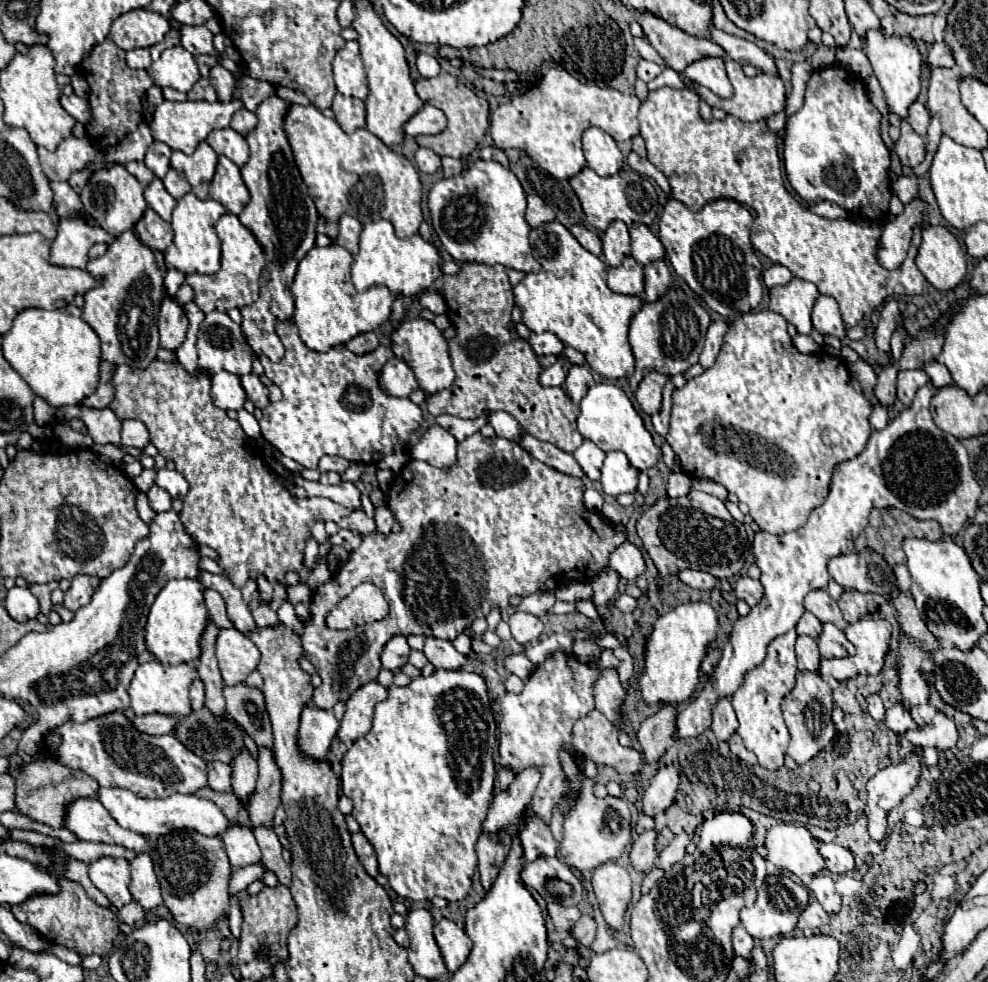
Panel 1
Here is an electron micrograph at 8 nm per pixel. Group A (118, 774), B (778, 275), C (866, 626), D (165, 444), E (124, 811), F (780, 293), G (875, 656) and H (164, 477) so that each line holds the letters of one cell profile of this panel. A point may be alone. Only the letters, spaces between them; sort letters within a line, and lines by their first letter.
A
B
C G
D
E
F
H

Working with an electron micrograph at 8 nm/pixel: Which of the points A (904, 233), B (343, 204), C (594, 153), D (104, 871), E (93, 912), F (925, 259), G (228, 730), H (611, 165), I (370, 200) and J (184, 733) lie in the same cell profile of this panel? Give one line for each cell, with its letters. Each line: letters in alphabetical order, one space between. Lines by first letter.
A
B I
C H
D
E
F
G J

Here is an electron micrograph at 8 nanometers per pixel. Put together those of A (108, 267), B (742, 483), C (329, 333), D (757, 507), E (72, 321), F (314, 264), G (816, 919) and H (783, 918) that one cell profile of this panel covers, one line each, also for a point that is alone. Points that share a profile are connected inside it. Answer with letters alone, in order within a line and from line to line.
A
B D
C F
E
G
H

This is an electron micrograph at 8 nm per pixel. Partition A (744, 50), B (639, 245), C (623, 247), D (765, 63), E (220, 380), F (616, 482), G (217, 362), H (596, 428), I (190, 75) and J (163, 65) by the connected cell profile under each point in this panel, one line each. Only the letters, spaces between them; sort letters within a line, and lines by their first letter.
A D
B
C
E
F
G
H
I J

